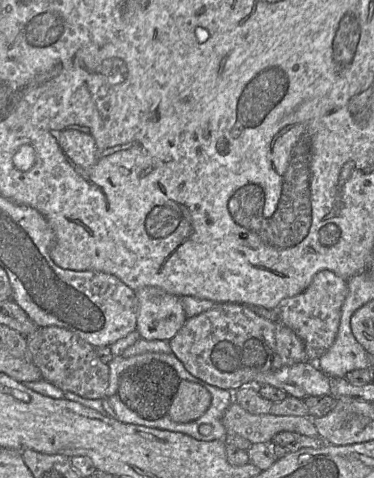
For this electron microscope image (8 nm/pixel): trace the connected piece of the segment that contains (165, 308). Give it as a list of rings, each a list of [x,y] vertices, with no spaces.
[[[153,286],[134,292],[138,300],[136,331],[142,339],[169,342],[187,320],[180,298]]]

